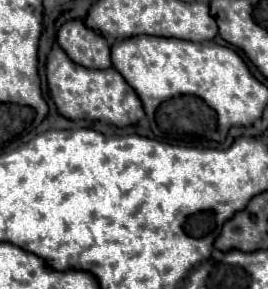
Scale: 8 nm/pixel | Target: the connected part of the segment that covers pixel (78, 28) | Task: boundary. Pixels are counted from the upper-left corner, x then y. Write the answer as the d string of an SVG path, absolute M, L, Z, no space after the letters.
M82 19L66 21L60 27L58 45L68 53L72 61L84 67L92 67L92 69L106 67L108 69L112 65L108 41L98 31L88 29Z

